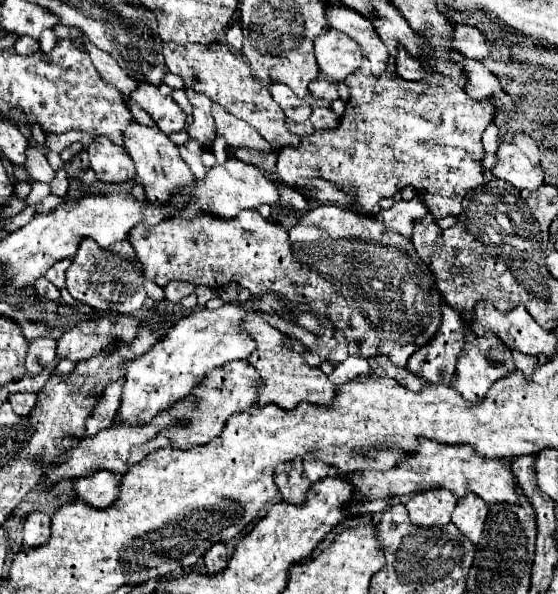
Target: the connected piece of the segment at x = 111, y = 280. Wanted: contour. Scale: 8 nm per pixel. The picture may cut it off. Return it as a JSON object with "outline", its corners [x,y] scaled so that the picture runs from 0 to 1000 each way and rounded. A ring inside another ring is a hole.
{"outline":[[[149,402],[124,453],[120,453],[120,490],[131,503],[188,527],[220,527],[235,530],[253,520],[260,507],[256,487],[256,456],[242,423],[231,416],[228,406],[206,409],[199,419],[185,419],[170,412],[163,402]]]}

